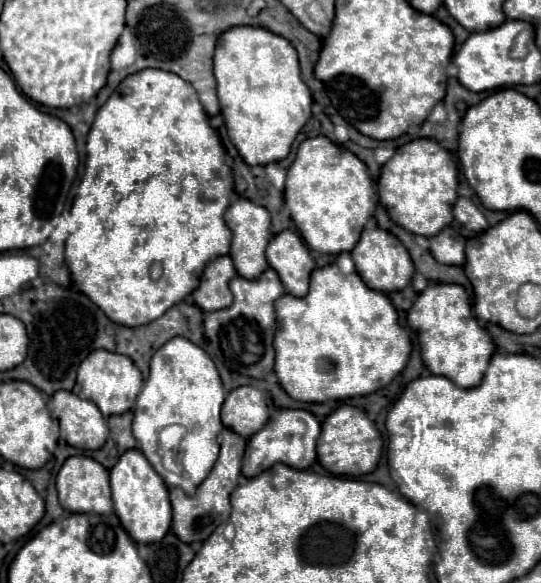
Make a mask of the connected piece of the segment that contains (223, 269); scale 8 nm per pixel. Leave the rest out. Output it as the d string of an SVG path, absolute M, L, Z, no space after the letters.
M228 255L212 259L200 277L198 289L192 293L194 303L206 313L228 307L232 303L232 293L228 289L228 281L234 275L236 275L236 269Z

